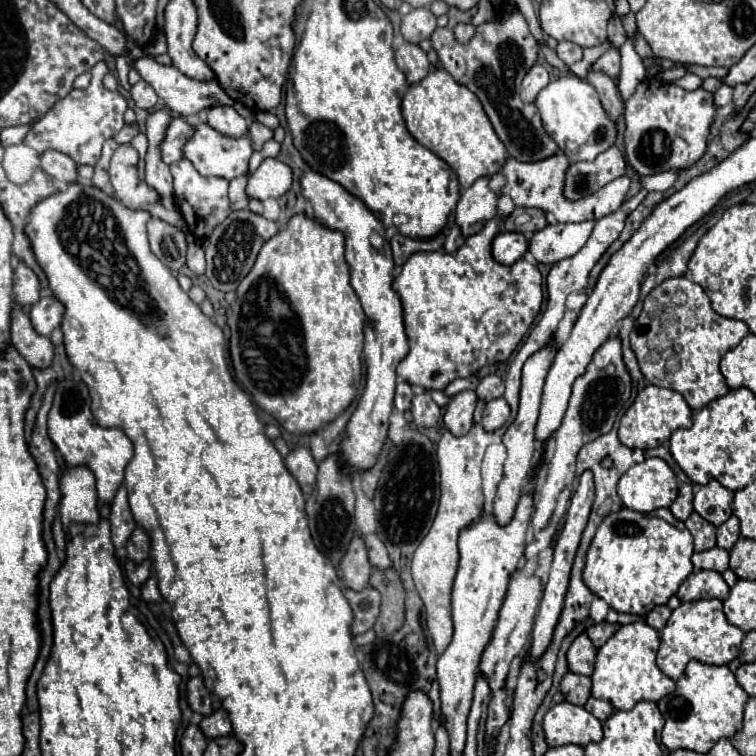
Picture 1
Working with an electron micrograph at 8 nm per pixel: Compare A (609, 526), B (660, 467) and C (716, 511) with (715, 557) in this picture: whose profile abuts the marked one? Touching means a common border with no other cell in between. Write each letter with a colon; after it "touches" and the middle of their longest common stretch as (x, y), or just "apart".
A: touches (692, 561)
B: apart
C: apart

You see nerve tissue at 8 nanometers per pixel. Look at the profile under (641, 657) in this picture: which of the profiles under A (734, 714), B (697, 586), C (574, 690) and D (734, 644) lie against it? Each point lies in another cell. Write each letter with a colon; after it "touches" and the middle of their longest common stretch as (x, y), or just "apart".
A: touches (668, 694)
B: apart
C: touches (591, 685)
D: touches (656, 663)

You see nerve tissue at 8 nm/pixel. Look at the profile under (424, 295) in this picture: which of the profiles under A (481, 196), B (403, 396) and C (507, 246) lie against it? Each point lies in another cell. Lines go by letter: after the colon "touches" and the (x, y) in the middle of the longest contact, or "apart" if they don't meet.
A: touches (482, 226)
B: touches (406, 382)
C: touches (496, 259)

